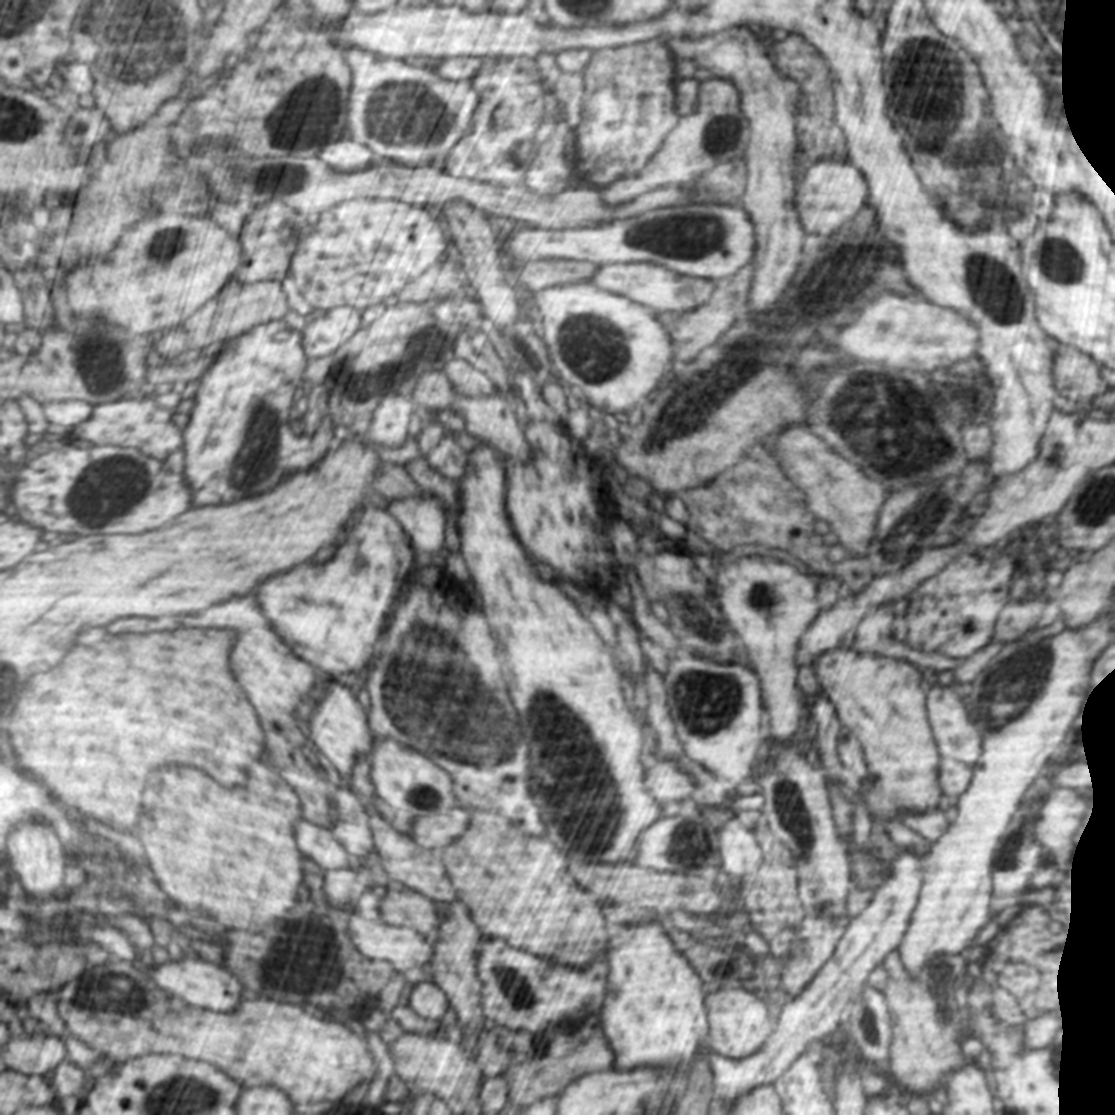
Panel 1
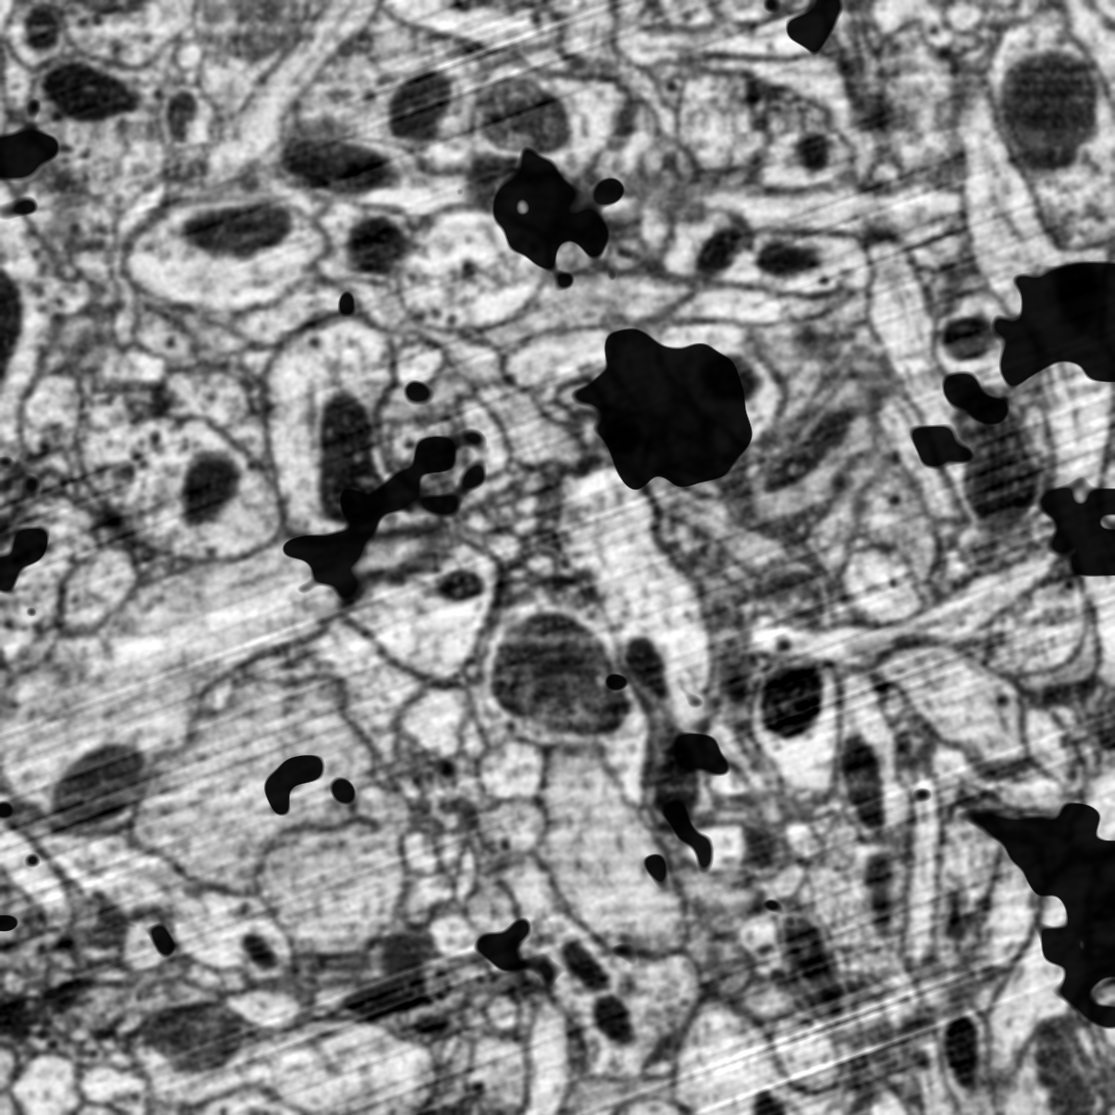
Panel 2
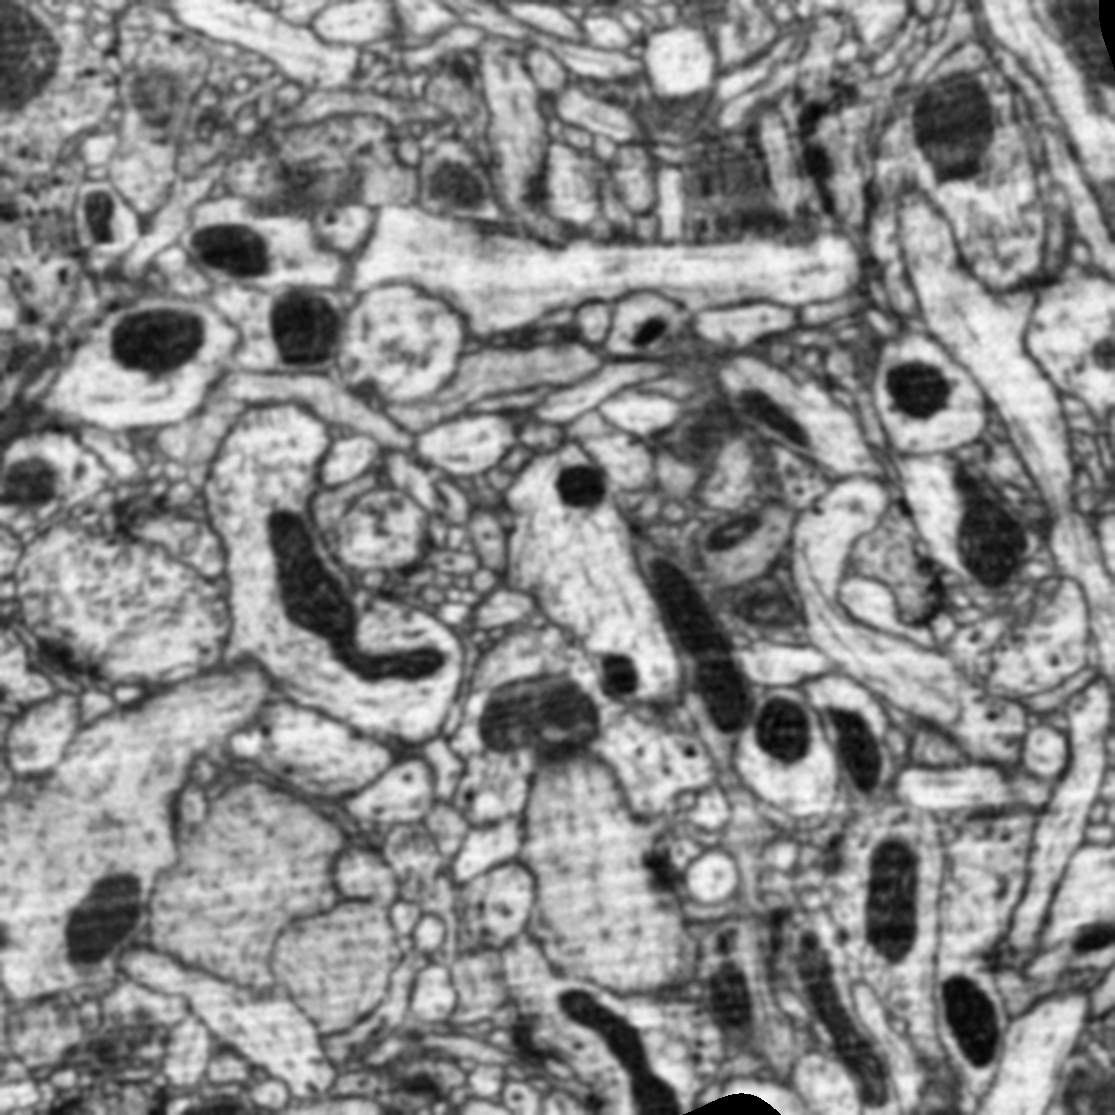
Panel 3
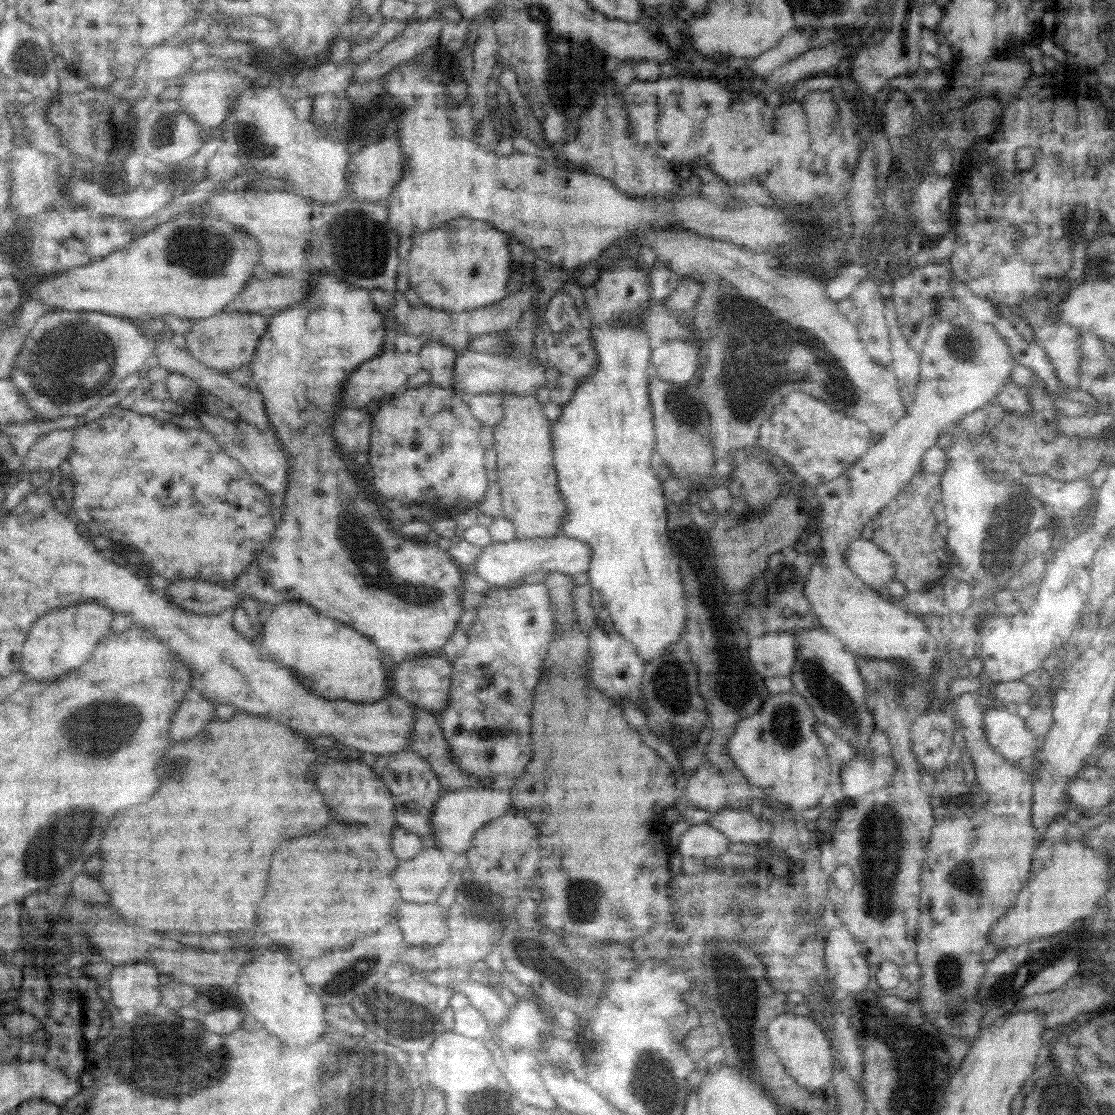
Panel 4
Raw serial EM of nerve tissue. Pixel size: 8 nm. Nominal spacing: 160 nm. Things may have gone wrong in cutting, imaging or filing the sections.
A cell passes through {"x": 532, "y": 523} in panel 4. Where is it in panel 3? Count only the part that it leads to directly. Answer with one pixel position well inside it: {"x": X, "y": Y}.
{"x": 490, "y": 538}

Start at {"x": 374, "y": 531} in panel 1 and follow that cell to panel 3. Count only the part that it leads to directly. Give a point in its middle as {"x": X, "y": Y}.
{"x": 370, "y": 659}

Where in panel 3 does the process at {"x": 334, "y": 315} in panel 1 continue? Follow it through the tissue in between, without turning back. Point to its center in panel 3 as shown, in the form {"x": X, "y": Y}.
{"x": 352, "y": 457}

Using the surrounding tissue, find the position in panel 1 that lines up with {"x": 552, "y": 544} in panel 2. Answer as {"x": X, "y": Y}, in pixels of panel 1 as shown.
{"x": 440, "y": 515}

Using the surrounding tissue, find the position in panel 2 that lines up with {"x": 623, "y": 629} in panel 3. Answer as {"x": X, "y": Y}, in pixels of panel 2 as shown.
{"x": 647, "y": 597}

